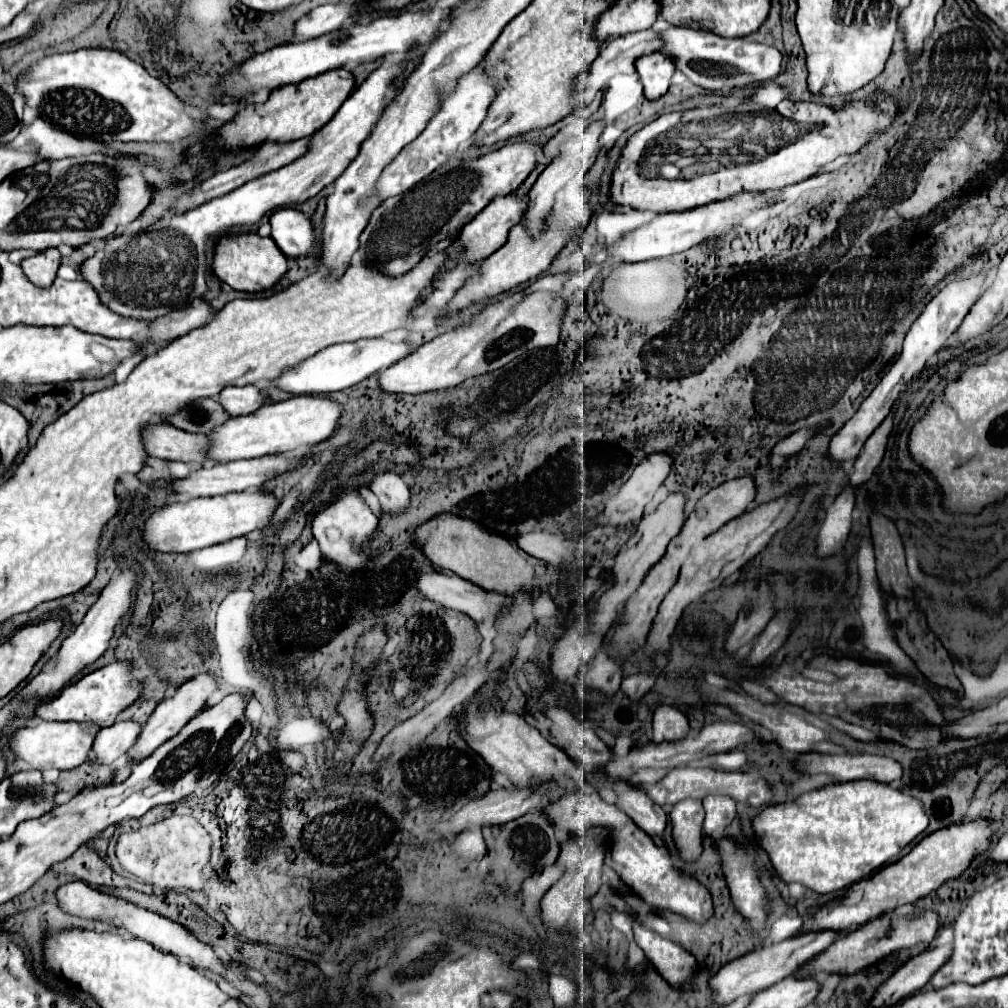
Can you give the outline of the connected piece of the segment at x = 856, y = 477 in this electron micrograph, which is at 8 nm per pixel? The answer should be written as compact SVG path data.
M896 399L890 415L880 423L880 427L870 435L870 439L864 443L864 449L862 453L858 455L856 459L856 465L854 465L854 473L852 473L852 479L850 483L852 485L862 485L864 481L870 479L870 475L874 473L874 469L878 467L878 463L882 461L884 457L884 451L886 451L886 445L888 445L888 437L892 433L892 421L894 421L894 413L900 405L900 399Z

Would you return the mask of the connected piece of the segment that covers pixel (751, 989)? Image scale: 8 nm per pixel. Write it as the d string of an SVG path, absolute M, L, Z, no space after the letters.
M832 931L790 937L790 939L782 941L782 943L776 943L776 945L766 947L766 949L760 949L760 951L746 953L746 955L734 959L734 961L726 963L708 981L710 983L710 989L712 989L712 1001L716 1005L730 1005L730 1003L734 1003L740 997L746 997L746 995L752 995L752 993L758 993L762 989L772 987L774 983L782 981L786 975L794 975L796 969L802 963L810 961L814 955L822 953L828 945L832 945L834 943L834 937L836 937L836 933L832 933Z

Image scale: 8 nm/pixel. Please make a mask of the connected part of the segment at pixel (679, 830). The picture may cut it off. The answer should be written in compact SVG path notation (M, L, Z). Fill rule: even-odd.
M684 799L670 813L672 839L686 863L694 863L702 853L702 821L704 809L698 799Z

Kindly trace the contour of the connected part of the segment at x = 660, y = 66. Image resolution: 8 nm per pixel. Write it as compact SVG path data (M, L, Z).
M660 51L640 55L634 61L636 73L644 85L644 95L646 99L660 99L668 87L670 87L670 77L674 75L676 67L670 59L666 59Z

